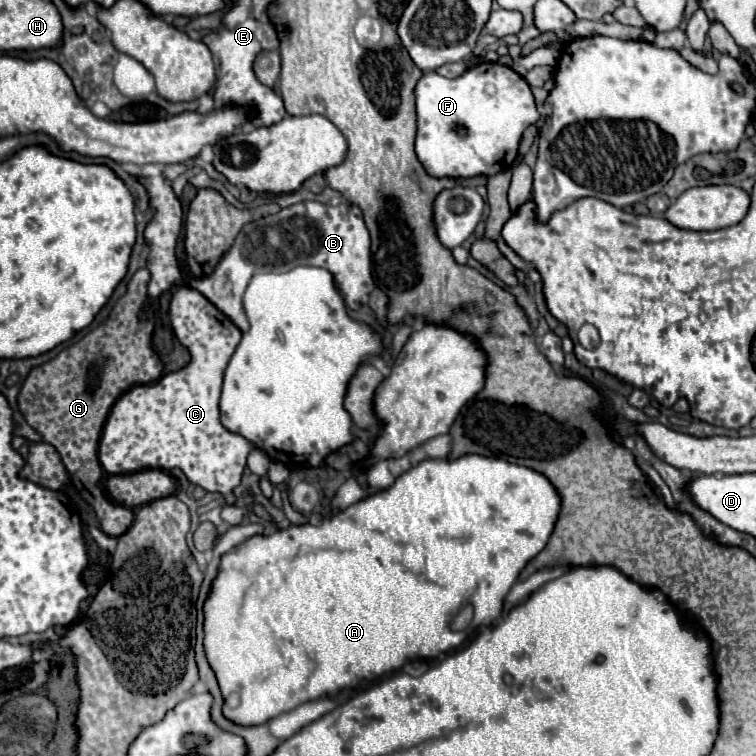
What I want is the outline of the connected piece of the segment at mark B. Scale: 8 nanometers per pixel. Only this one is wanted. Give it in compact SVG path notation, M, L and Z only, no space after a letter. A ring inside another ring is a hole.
M298 202L278 214L250 222L238 234L234 246L218 262L216 270L206 278L192 278L190 286L204 294L214 306L218 306L242 332L248 332L248 318L242 306L244 290L256 272L286 272L300 264L322 266L334 274L336 286L342 292L346 306L358 310L370 298L374 290L372 262L370 262L370 234L362 220L358 206L348 202L346 206L324 206L320 202Z

